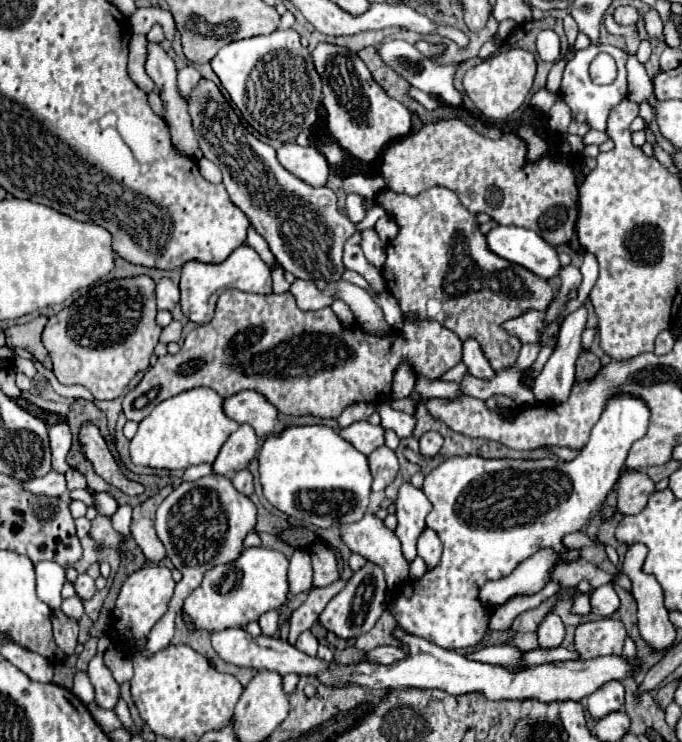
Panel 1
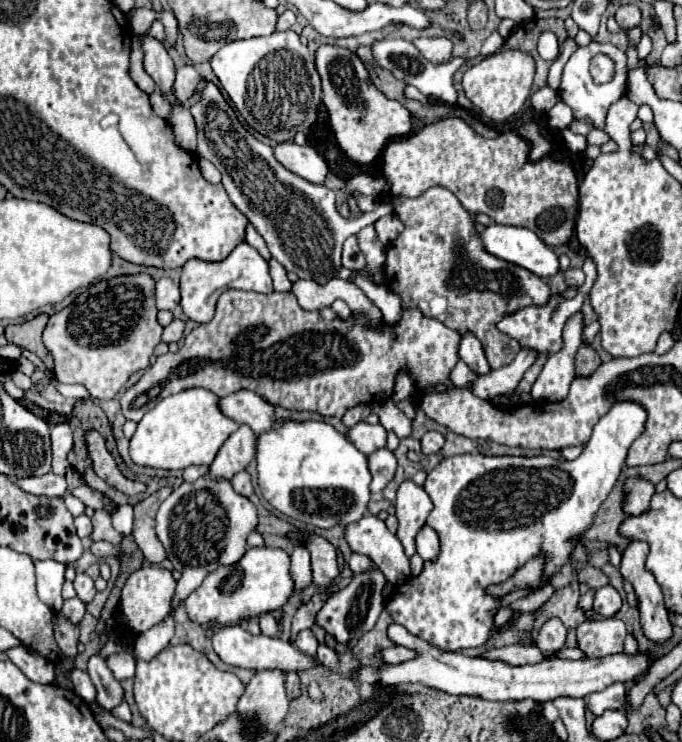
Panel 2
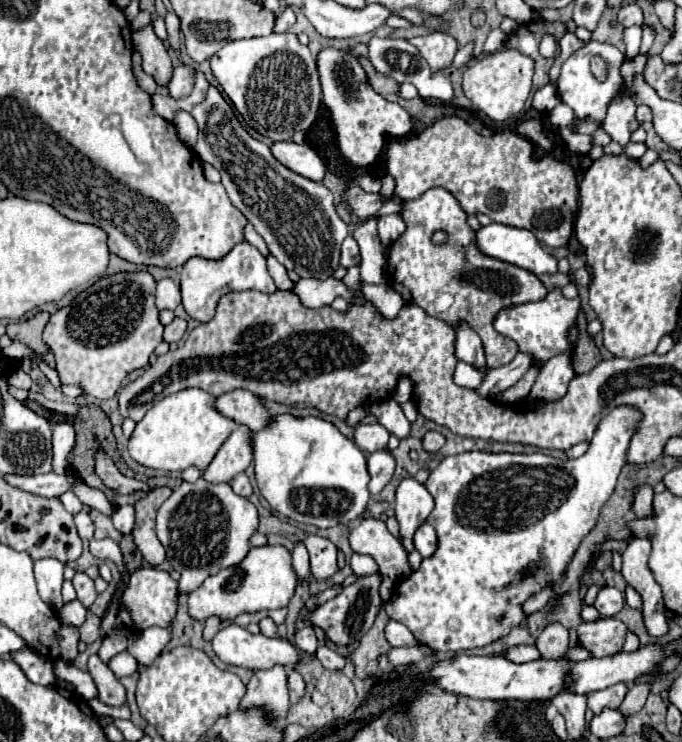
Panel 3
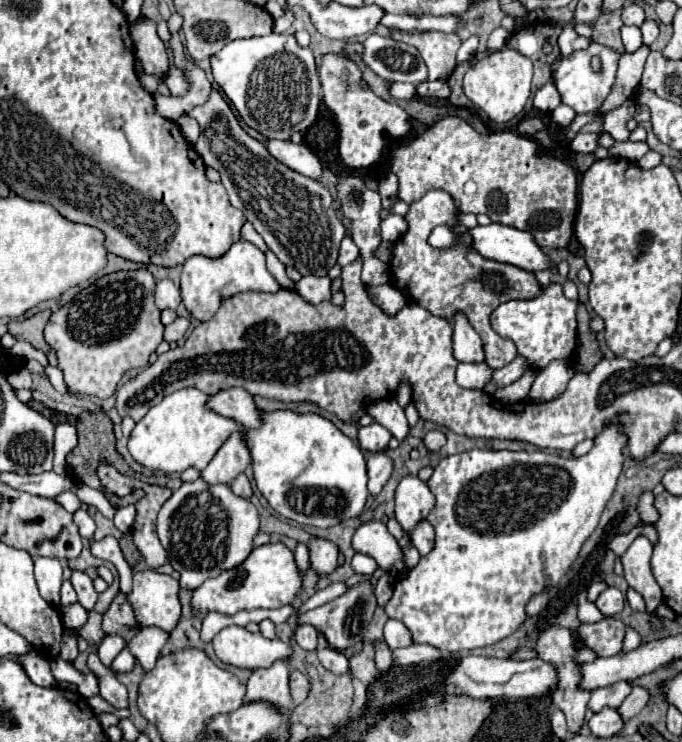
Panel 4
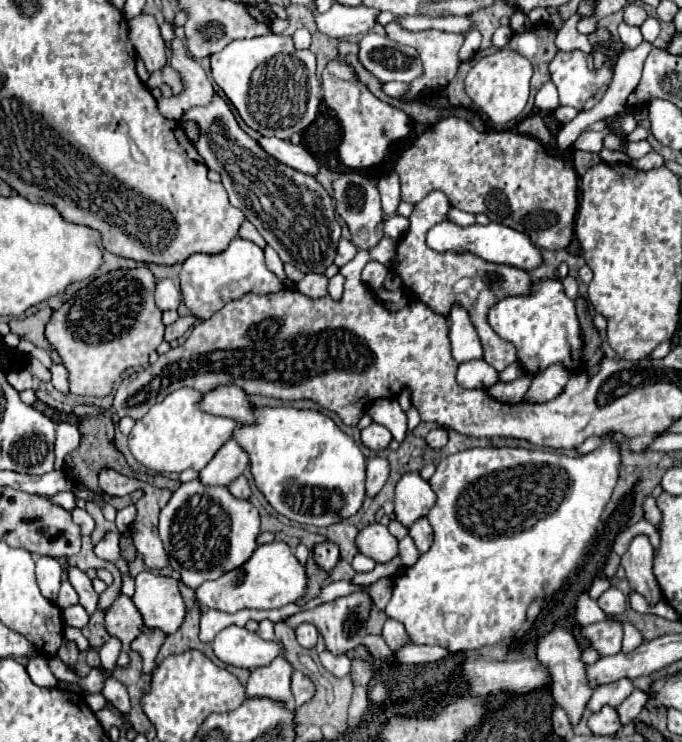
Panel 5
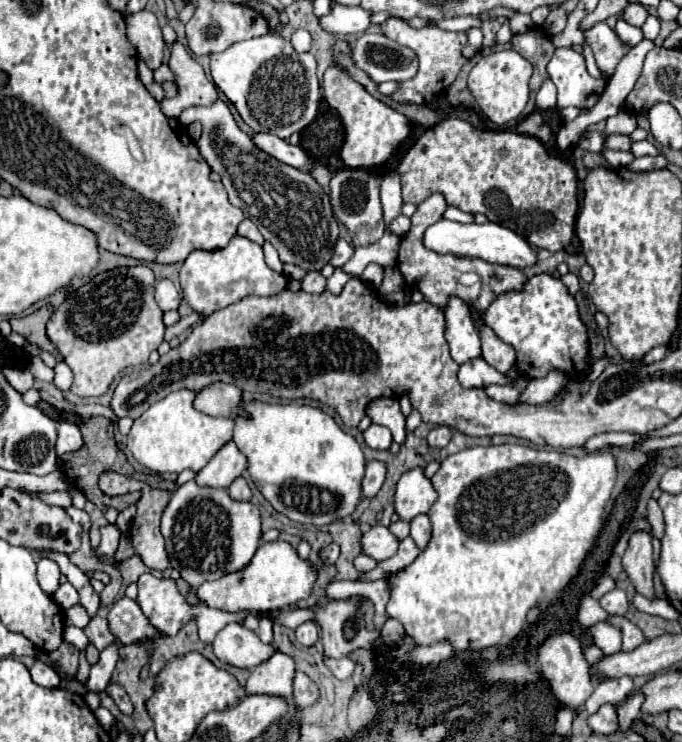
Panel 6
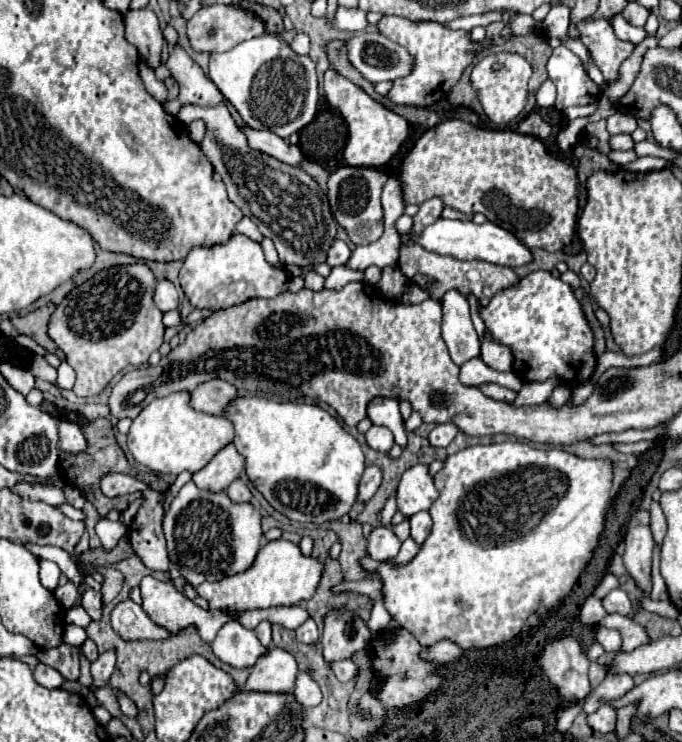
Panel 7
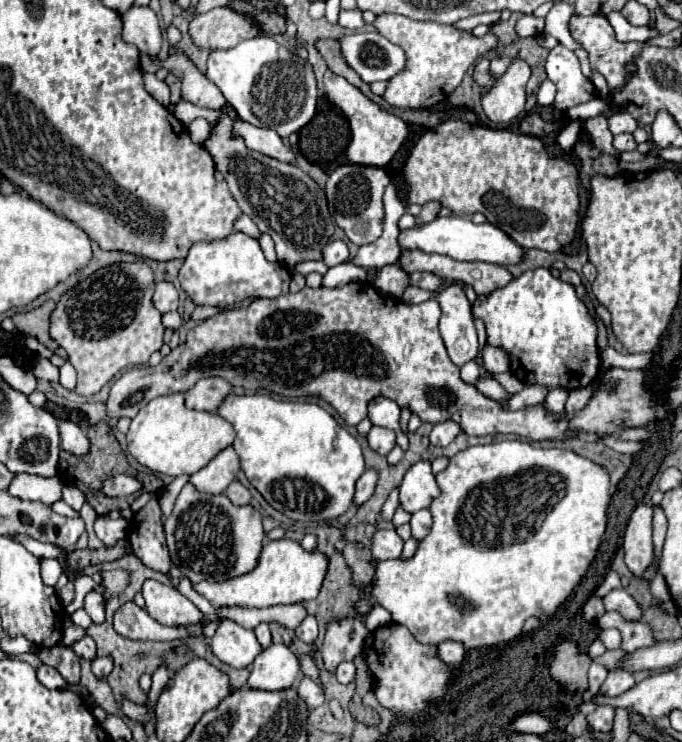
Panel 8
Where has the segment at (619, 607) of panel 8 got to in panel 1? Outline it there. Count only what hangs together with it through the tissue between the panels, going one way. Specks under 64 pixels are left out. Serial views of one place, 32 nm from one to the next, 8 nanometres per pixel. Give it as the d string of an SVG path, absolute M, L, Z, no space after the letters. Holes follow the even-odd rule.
M604 584L596 590L590 592L590 606L592 606L592 614L598 614L598 616L612 616L618 606L620 606L620 600L614 592L614 586L612 584Z

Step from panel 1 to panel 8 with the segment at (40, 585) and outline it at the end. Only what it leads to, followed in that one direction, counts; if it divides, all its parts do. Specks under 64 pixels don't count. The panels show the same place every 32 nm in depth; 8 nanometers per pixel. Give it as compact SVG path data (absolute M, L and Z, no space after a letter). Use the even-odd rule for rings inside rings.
M42 560L40 564L42 564L42 572L40 572L40 576L42 576L44 584L48 584L50 588L54 588L56 582L58 582L58 578L60 578L60 574L62 574L60 564L58 564L56 560Z

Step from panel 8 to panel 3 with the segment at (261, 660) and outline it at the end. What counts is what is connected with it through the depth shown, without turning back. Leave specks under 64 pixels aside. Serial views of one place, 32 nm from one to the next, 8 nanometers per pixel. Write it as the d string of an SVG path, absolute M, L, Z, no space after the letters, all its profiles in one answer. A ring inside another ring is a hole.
M274 666L270 670L256 670L246 686L246 694L240 700L240 708L260 708L274 722L280 722L290 706L286 688L286 668Z

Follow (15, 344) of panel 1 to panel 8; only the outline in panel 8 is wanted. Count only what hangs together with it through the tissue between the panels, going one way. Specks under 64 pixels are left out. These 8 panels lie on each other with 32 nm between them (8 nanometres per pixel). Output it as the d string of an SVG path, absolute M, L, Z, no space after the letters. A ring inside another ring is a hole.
M52 300L44 302L40 308L36 310L30 310L30 312L24 312L24 314L14 314L12 320L16 324L16 328L22 332L22 334L28 334L28 336L34 336L40 344L44 344L46 348L50 348L54 354L58 352L58 344L50 338L48 334L48 328L50 328L50 314L52 310L56 308L56 304Z

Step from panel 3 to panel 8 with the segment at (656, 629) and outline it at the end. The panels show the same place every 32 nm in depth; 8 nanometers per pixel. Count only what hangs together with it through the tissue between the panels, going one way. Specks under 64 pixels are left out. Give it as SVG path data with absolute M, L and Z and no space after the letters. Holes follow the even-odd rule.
M638 504L632 512L626 536L624 536L624 562L636 578L644 578L644 572L652 564L652 506Z

